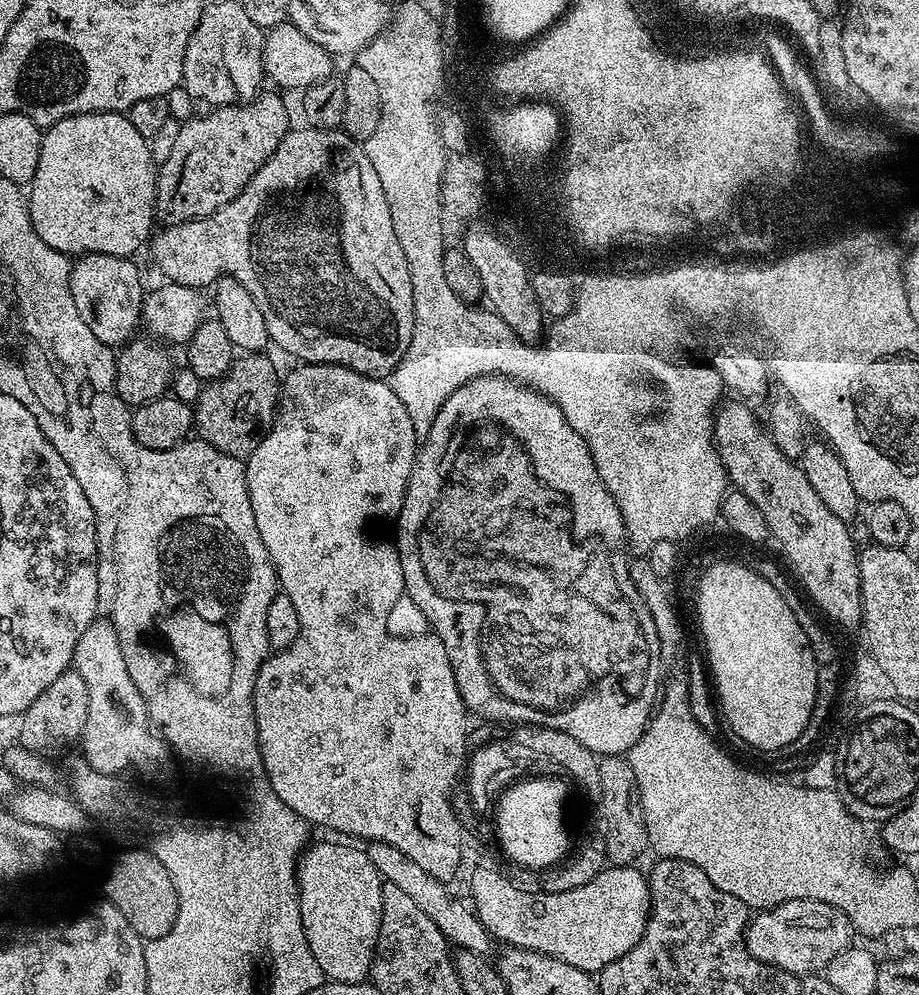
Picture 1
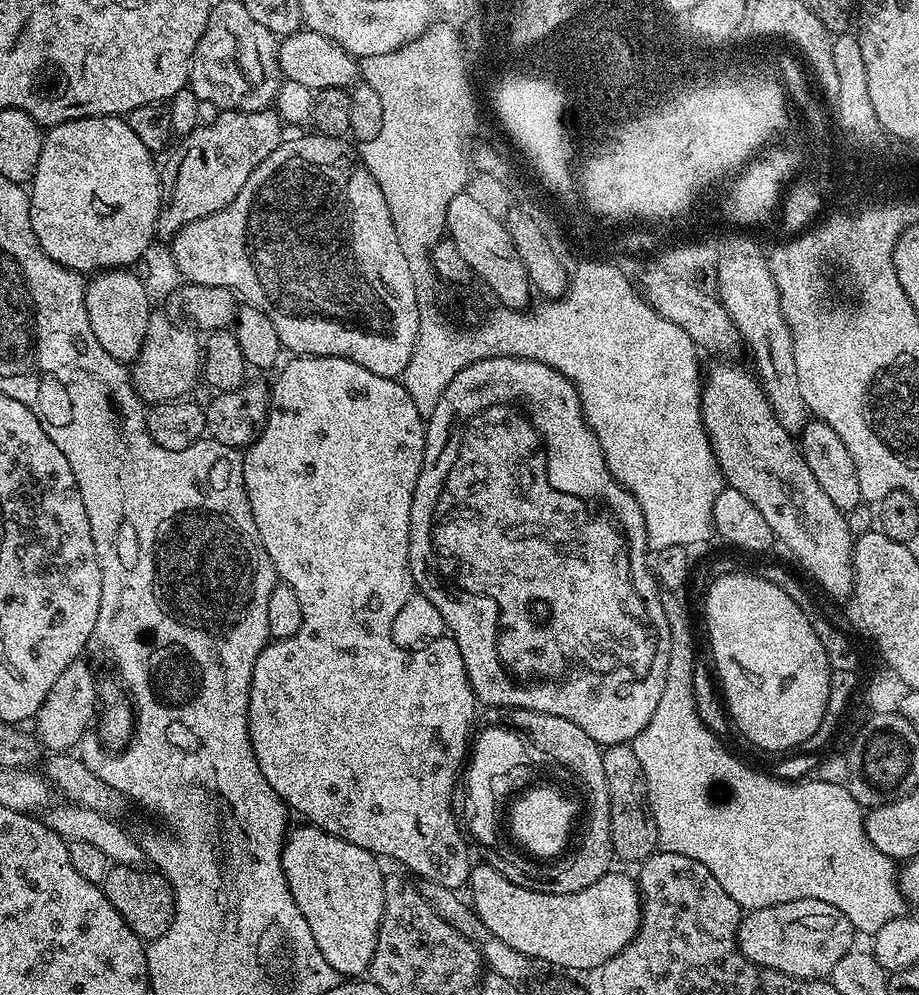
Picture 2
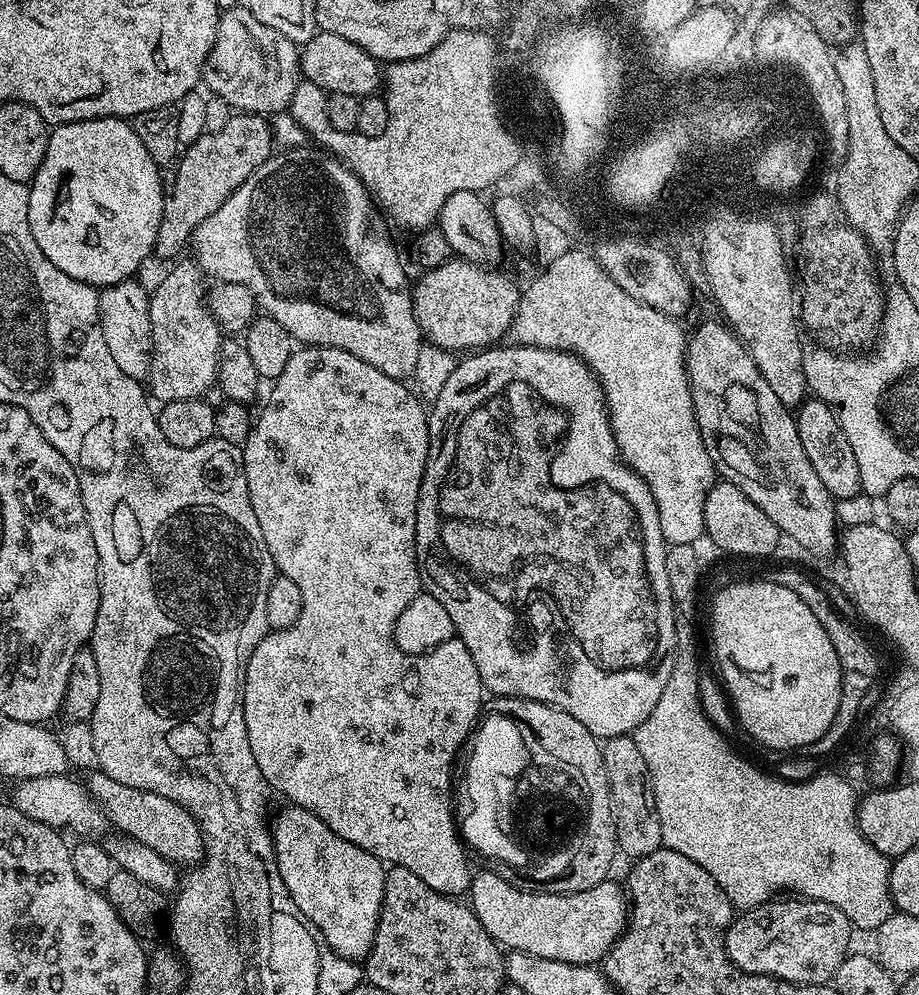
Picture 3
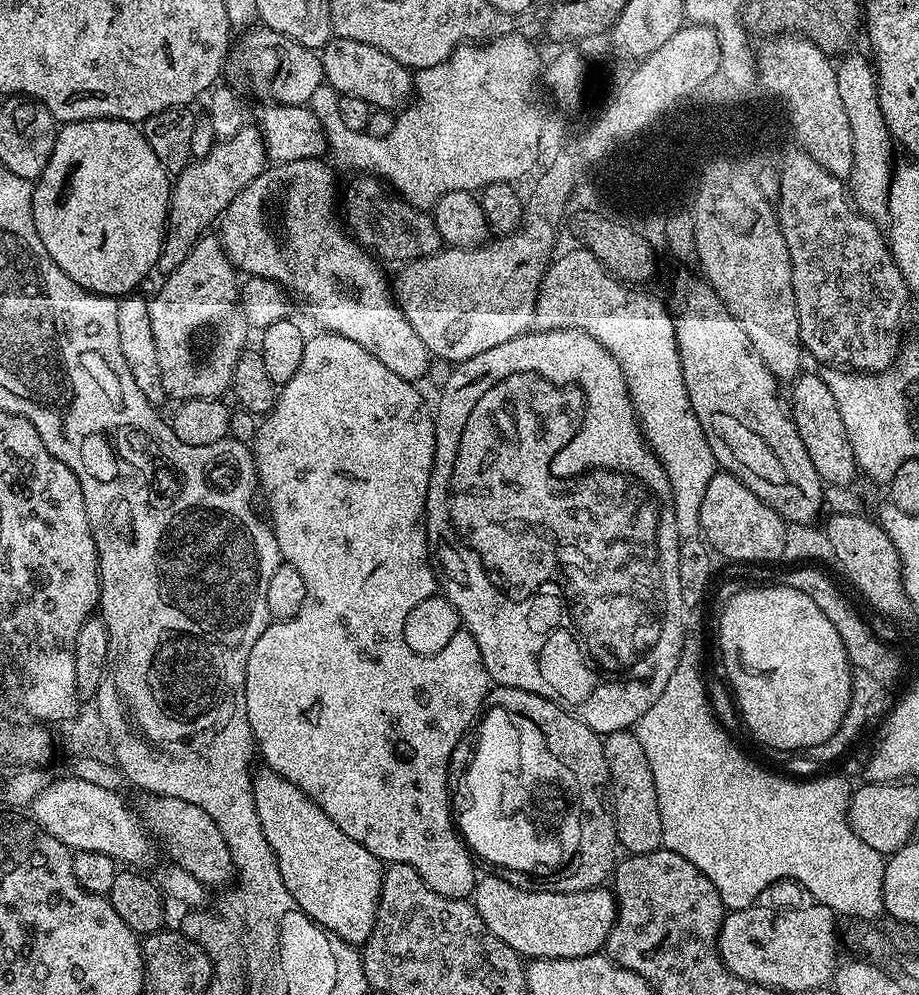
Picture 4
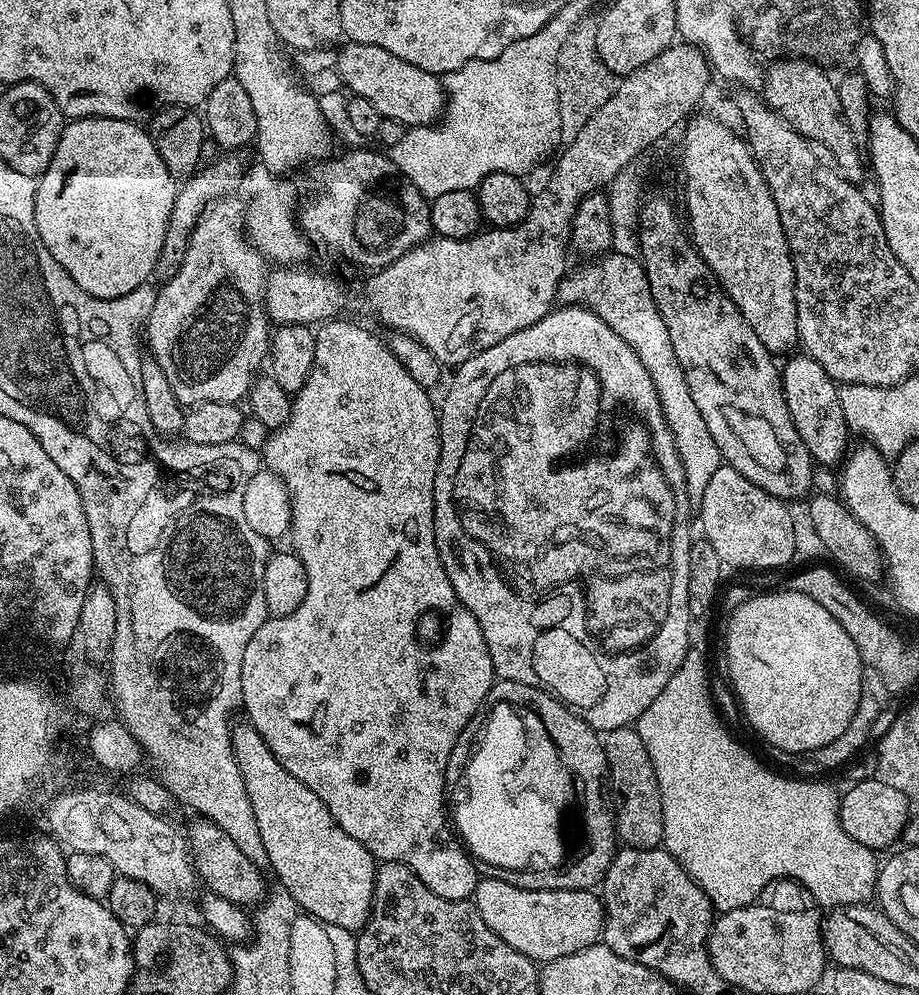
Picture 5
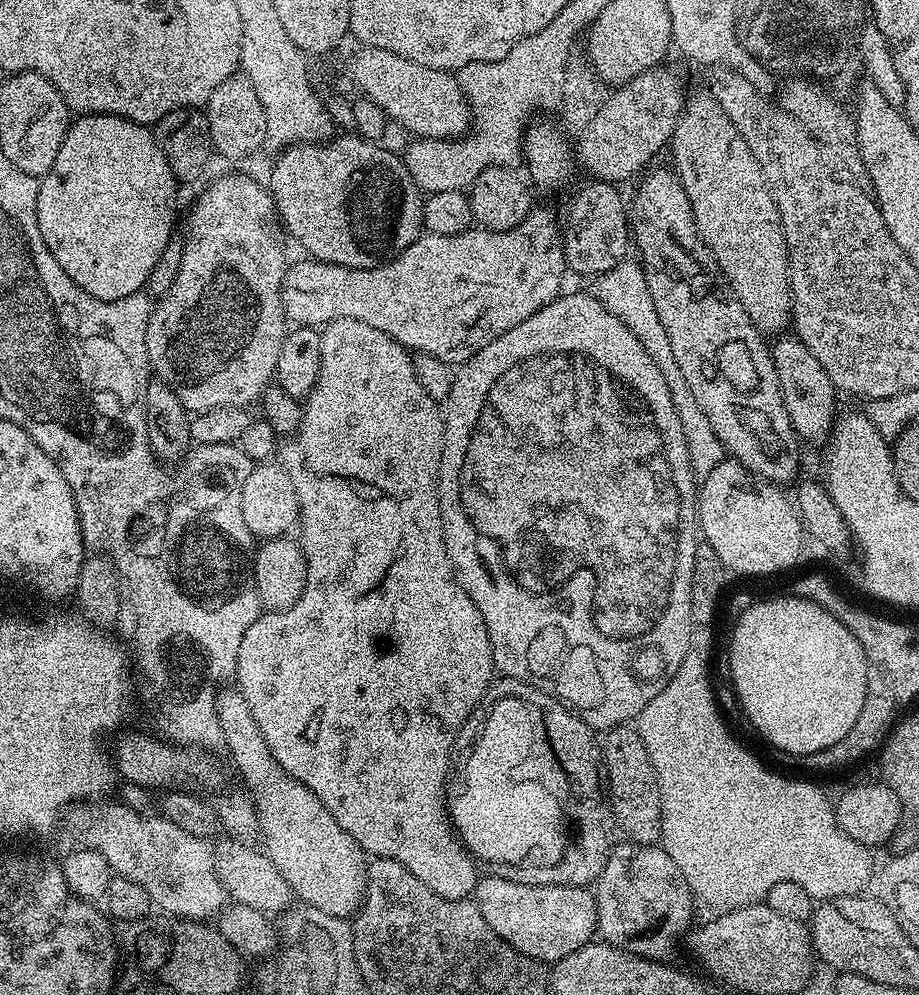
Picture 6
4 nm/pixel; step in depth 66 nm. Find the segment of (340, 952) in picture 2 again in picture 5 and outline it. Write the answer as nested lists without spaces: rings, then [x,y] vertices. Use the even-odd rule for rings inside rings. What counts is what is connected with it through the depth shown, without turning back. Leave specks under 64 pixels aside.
[[[251,722],[237,723],[232,729],[232,749],[236,755],[236,765],[244,779],[246,794],[254,806],[254,818],[258,822],[258,834],[262,834],[262,846],[267,863],[272,863],[276,876],[280,879],[279,887],[292,895],[296,905],[319,920],[321,924],[329,929],[345,928],[348,934],[359,933],[368,917],[372,915],[372,891],[376,888],[377,861],[362,846],[362,842],[354,842],[338,822],[326,810],[322,798],[310,790],[266,746],[262,734]]]

